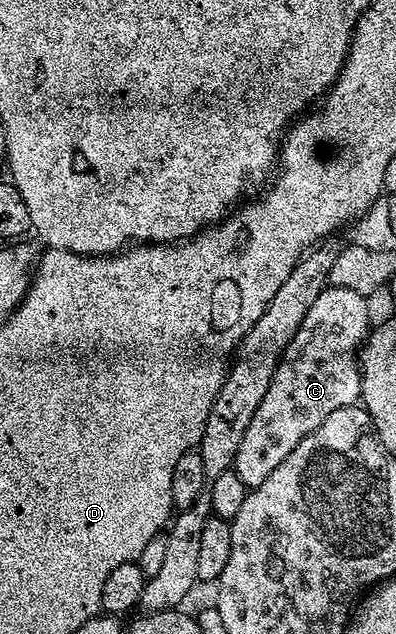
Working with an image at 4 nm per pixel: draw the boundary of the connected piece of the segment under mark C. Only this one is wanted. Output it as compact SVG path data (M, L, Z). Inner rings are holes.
M327 287L312 301L312 309L304 313L300 329L284 349L272 385L264 393L264 401L256 405L252 423L244 432L244 441L236 449L232 470L247 489L264 485L268 477L336 409L353 407L362 398L360 348L371 330L367 296L343 287Z

